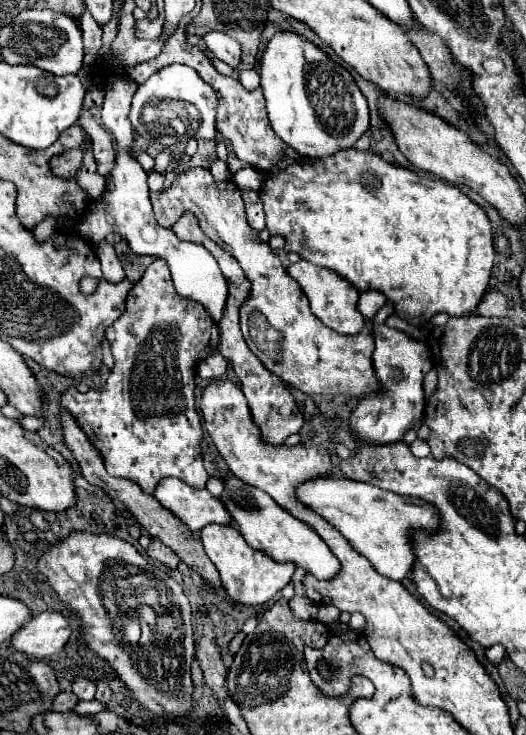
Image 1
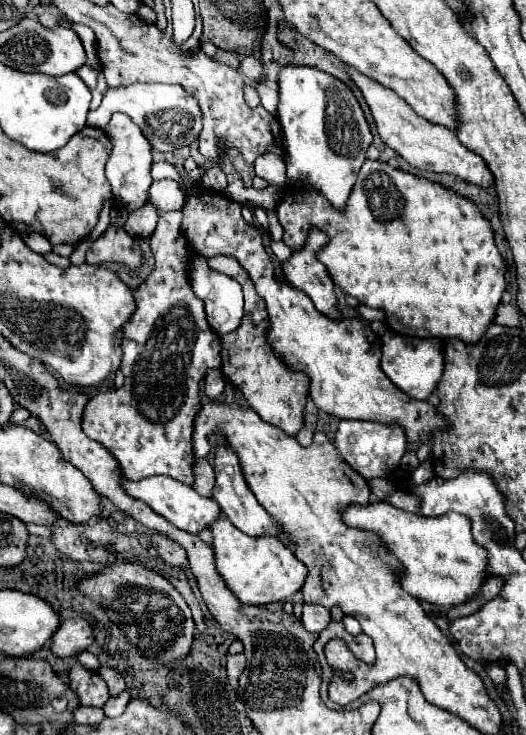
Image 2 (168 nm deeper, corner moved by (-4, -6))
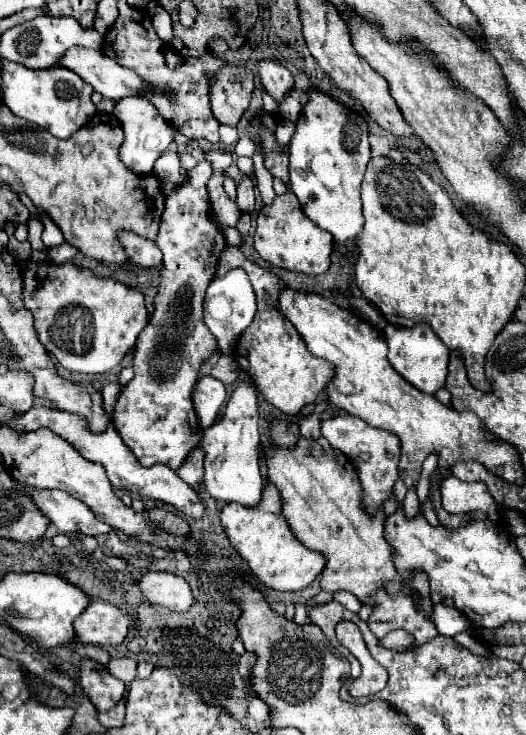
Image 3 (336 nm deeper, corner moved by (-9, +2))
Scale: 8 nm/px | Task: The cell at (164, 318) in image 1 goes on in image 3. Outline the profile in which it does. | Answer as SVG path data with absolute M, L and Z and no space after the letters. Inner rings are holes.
M201 160L195 168L187 170L187 178L175 186L165 200L161 228L155 240L163 252L155 314L137 340L133 358L135 378L123 386L115 404L113 424L143 466L165 464L177 470L187 454L199 446L203 434L191 404L191 390L197 382L199 366L213 352L219 352L217 340L203 322L203 296L215 278L219 256L227 248L223 230L211 222L211 202L207 194L211 174L211 164Z

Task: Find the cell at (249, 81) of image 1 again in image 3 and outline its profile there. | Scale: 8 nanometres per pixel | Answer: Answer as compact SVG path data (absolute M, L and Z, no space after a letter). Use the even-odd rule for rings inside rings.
M291 92L291 94L289 94L289 96L279 104L279 110L281 110L281 116L283 116L284 120L295 122L302 112L299 92Z

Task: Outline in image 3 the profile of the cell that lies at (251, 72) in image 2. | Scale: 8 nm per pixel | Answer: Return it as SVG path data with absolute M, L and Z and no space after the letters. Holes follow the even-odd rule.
M259 60L259 74L265 92L271 94L275 102L281 102L293 88L291 72L277 60Z

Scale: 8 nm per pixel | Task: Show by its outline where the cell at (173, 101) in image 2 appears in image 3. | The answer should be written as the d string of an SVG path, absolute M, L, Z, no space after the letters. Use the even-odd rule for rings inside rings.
M75 46L67 50L67 54L63 54L63 58L59 58L57 64L81 76L107 100L117 102L125 96L141 94L143 88L143 80L137 74L133 74L133 70L119 66L101 50L87 50Z

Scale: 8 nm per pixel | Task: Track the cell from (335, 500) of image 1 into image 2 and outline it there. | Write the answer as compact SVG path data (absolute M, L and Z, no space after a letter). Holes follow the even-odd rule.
M372 502L368 506L344 506L342 522L350 528L376 534L388 552L402 564L398 580L408 594L414 598L432 602L436 606L450 608L472 598L484 580L486 550L480 548L470 532L470 520L462 514L442 516L420 516L394 508L388 502Z

